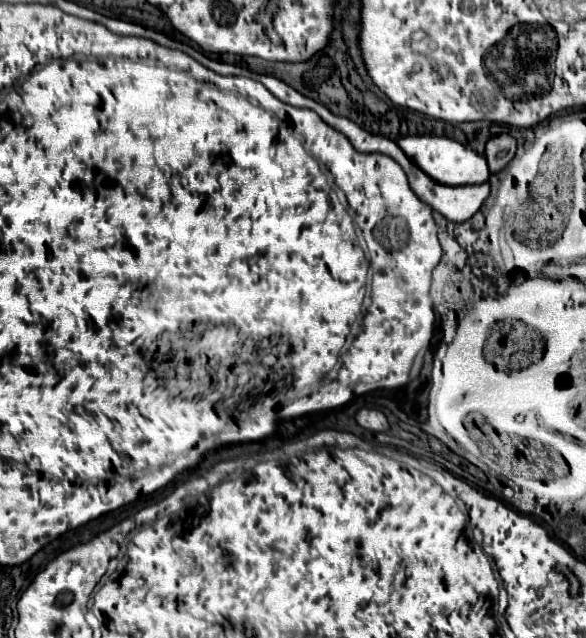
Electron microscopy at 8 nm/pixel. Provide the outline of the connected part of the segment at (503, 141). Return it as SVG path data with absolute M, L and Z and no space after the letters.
M503 133L503 135L491 137L485 145L485 159L487 159L489 171L491 173L501 171L513 159L515 149L517 149L517 141L511 135Z

